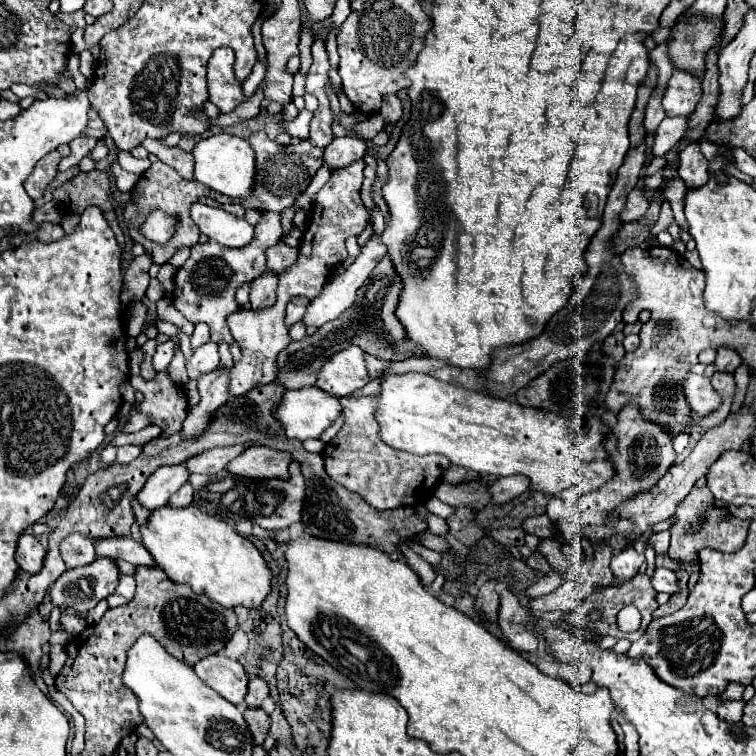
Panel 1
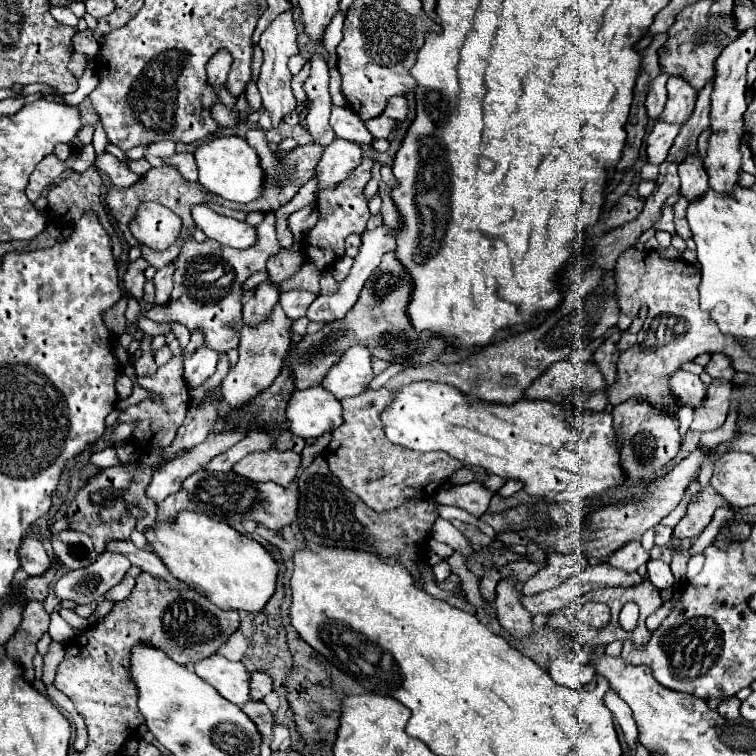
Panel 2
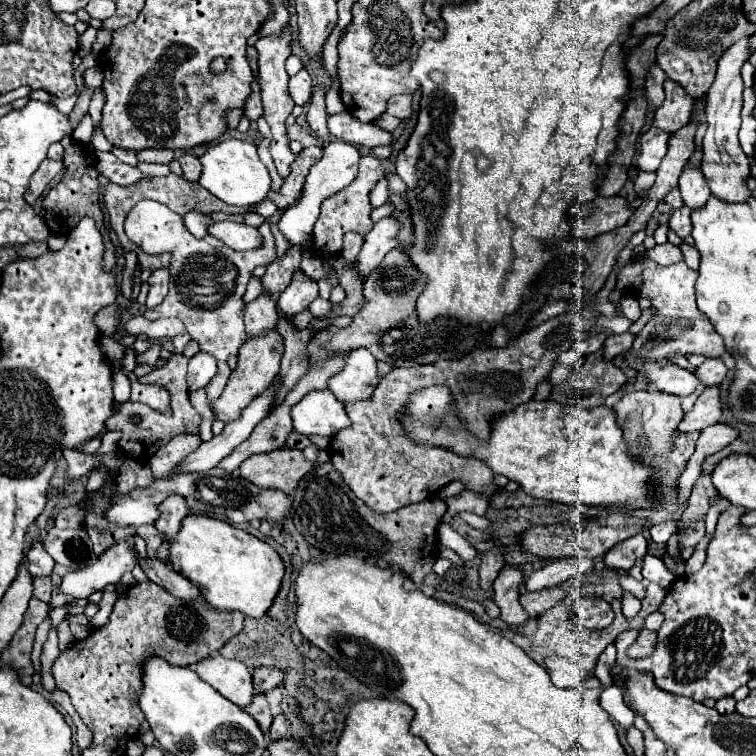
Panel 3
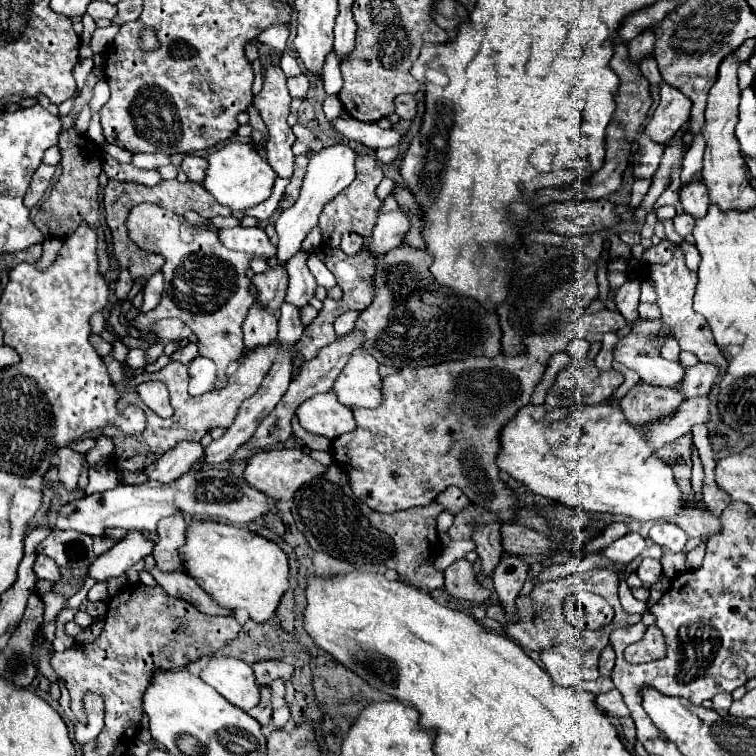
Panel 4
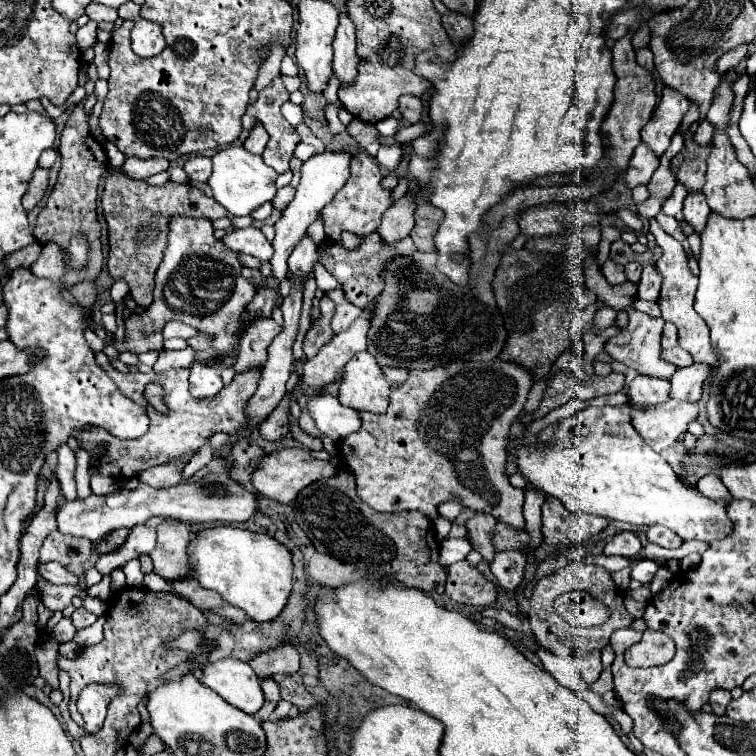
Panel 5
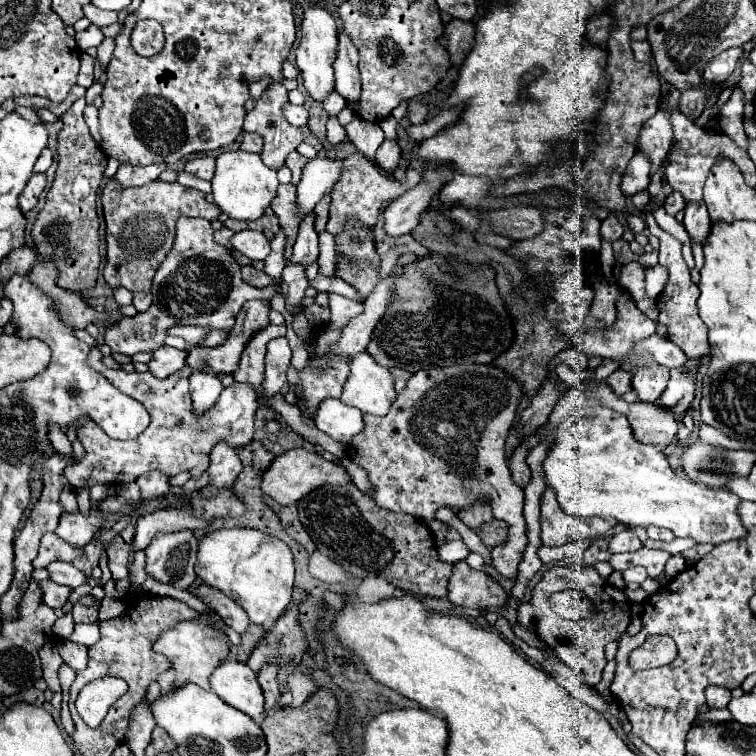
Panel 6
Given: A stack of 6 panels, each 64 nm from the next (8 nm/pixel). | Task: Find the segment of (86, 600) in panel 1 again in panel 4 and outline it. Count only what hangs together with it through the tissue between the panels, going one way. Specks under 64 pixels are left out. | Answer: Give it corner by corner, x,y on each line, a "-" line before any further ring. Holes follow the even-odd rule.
138,530
128,532
128,536
124,540
120,540
118,544
114,544
114,548
110,548
108,552
98,556
82,578
72,580
72,586
76,590
80,590
84,586
86,578
94,578
96,582
106,582
112,576
122,576
140,558
152,554
152,548
154,548
154,544
150,540
146,540

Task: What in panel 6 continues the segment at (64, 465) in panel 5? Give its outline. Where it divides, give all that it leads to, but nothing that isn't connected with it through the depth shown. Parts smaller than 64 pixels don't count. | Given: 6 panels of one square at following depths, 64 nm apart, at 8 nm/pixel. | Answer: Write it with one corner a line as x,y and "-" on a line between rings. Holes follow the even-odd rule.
50,424
50,442
60,456
70,456
72,458
72,444
68,442
68,438
62,436
58,426
54,426
54,424
-
64,482
64,490
60,494
60,504
66,512
76,512
78,510
78,504
76,504
76,492
74,488
70,488
70,484

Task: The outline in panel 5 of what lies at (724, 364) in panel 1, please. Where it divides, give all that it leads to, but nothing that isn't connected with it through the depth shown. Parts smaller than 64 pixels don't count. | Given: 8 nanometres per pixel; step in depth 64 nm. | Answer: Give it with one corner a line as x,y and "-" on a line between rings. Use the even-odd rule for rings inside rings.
692,364
688,368
680,368
670,380
670,396
674,400
700,400
704,384
710,374
712,368
708,364

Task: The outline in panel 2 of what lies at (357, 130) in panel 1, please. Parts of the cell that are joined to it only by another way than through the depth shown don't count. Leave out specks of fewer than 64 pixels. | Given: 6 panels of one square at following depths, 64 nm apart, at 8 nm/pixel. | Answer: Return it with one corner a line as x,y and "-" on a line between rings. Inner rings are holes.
382,114
382,116
374,118
372,122
364,122
364,126
368,128
368,132
370,132
374,138
388,138
390,132
392,132
392,128
396,126
396,122
390,120
390,118
386,118
386,116

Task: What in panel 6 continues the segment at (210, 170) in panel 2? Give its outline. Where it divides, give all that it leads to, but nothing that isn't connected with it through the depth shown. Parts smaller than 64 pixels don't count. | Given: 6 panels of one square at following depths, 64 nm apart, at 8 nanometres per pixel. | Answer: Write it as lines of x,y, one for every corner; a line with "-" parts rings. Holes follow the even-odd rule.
232,150
232,152
222,152
216,158
212,194
214,194
214,202
230,218
246,220
246,222
260,218
264,208
270,206
272,198
276,196
276,188
278,188
276,172
268,168
258,154
250,154
244,150

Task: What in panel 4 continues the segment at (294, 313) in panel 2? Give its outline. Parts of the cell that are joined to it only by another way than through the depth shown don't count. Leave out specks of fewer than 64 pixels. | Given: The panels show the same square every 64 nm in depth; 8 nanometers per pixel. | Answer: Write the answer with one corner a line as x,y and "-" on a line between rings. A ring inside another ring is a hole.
300,250
288,260
290,284
288,284
288,292
286,292
284,302
294,304
296,308
306,306
316,294
316,280
306,266
306,258
308,258
308,254
304,250

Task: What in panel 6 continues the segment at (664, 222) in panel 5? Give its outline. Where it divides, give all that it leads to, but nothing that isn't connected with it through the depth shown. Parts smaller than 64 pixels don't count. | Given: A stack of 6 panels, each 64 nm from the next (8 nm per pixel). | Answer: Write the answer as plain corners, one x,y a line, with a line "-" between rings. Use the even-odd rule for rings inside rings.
658,208
658,210
654,210
652,214
654,214
654,218
656,218
656,222
658,222
658,226
660,226
662,230
666,230
670,236
678,238
678,240
684,244
684,260
686,260
686,264
688,264
689,269
693,269
695,261
694,258
692,258
692,250
690,250
690,236
688,236
686,228
684,228
684,226
682,226
674,216
668,216
668,214
664,212
664,208

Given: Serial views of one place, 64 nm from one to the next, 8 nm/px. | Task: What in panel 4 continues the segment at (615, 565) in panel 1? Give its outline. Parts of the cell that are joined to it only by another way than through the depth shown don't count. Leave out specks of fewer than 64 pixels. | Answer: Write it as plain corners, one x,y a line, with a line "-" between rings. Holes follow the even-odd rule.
628,532
626,536
622,536
620,540
612,542
606,550
602,550
602,554
610,560
618,560
618,564
630,564
636,556
642,554
642,550
646,548
646,540
638,534
638,532

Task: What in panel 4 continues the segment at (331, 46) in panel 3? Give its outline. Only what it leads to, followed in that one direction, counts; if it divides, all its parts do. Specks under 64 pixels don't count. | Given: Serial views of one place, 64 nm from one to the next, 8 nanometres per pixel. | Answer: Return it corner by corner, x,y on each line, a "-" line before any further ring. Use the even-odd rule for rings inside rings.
330,50
326,60
324,60
324,68
322,68
322,80
324,80
326,94
338,94
342,88
342,74
340,74
338,66
340,66
338,54
334,54

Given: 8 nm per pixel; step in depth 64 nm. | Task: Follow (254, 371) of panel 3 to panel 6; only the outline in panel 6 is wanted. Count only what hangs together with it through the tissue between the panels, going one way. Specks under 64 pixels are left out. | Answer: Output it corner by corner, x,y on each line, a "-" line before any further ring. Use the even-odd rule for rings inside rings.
92,348
88,356
88,364
102,372
120,392
132,396
140,404
146,406
152,422
134,440
126,442
112,442
108,434
96,426
92,420
88,420
84,426
78,428
78,440
82,442
86,456
80,462
70,464
64,474
66,480
74,486
88,486
94,484
132,482
140,474
146,474
150,470
160,470
168,476
176,476
182,470
190,470
192,478
198,478
208,468
208,454
212,446
218,440
226,440
230,446
246,446
252,442
254,436
254,416
258,410
256,402
256,390
252,384
234,382
230,388
224,388
220,394
220,400
216,408
212,408
202,420
190,412
189,377
192,369
188,366
168,378
156,378
150,372
124,372
124,370
112,370
102,362
100,348

